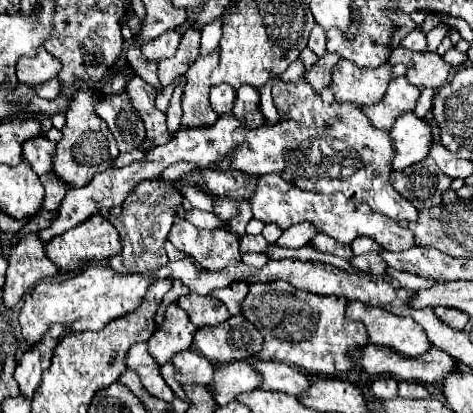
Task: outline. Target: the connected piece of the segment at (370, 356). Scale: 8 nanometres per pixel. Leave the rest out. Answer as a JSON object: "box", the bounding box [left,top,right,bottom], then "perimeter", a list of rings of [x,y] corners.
{"box":[351,345,457,383],"perimeter":[[[365,345],[361,349],[355,349],[351,351],[351,355],[355,357],[357,365],[367,369],[369,375],[389,375],[389,377],[395,377],[397,381],[419,381],[419,383],[441,383],[451,371],[455,373],[457,371],[457,361],[447,355],[445,351],[433,347],[429,349],[425,355],[419,355],[419,357],[407,357],[407,355],[401,355],[401,353],[395,353],[393,349],[385,349],[381,345]]]}

